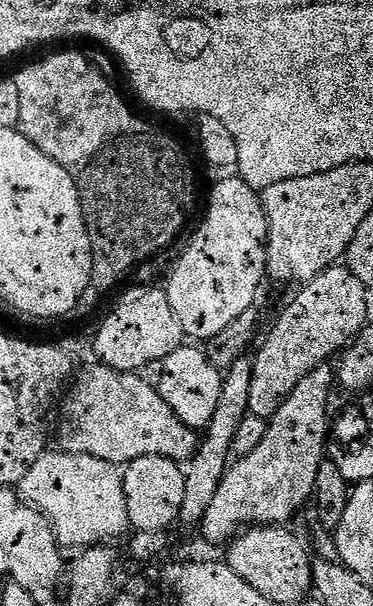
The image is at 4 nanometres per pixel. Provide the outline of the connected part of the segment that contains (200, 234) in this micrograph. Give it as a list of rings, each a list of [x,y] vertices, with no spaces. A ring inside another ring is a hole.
[[[232,176],[223,179],[211,190],[207,198],[207,211],[203,214],[203,223],[195,230],[191,243],[183,250],[183,255],[175,262],[171,270],[171,279],[165,283],[169,296],[169,304],[173,304],[173,312],[177,312],[177,320],[181,320],[184,335],[191,340],[213,339],[233,320],[256,305],[255,297],[259,294],[259,285],[267,272],[267,213],[263,207],[260,191],[255,190],[245,179]]]

